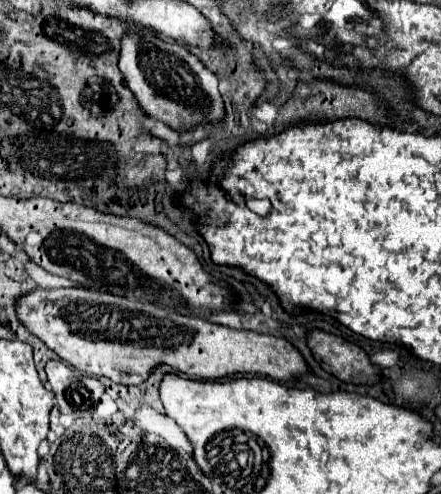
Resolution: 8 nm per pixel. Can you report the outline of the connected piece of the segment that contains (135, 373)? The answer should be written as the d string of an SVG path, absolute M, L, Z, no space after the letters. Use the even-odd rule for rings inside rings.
M35 289L31 291L29 295L21 297L19 303L17 303L17 315L19 319L23 321L23 325L35 335L39 337L51 351L55 351L65 363L69 363L71 367L75 367L77 371L83 371L87 375L103 375L115 383L121 383L121 385L141 385L147 381L147 377L153 373L155 367L159 365L169 365L173 371L177 373L185 373L189 377L197 377L197 379L221 379L221 377L229 377L229 375L263 375L263 377L269 377L269 379L275 379L275 381L289 381L289 379L295 379L297 375L303 375L307 373L307 365L301 357L301 353L285 339L277 339L273 335L261 335L261 333L253 333L253 331L243 331L243 329L231 329L231 327L223 327L223 325L215 325L211 321L205 321L201 317L185 317L181 313L175 313L175 311L169 311L165 307L159 307L159 305L153 305L149 301L139 301L135 297L121 297L121 295L111 295L111 293L99 293L99 291L93 291L93 289Z

